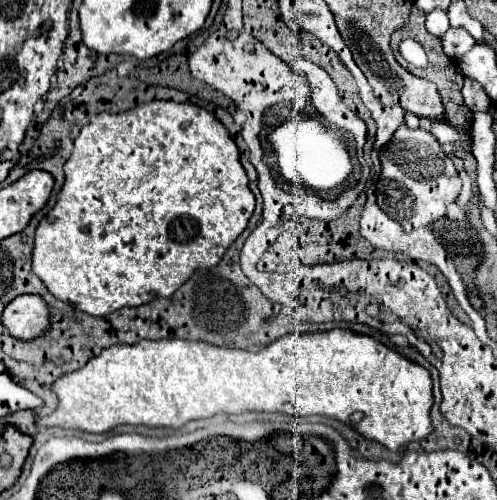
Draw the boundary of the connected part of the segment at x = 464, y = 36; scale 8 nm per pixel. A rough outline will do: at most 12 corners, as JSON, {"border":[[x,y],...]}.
{"border":[[462,28],[442,36],[444,54],[460,58],[474,46],[474,38]]}

